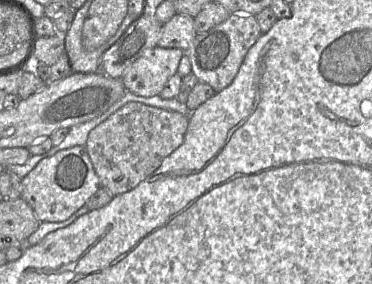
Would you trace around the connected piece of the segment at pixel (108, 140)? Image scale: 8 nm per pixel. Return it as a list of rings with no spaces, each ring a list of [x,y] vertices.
[[[128,102],[92,129],[85,148],[100,186],[113,197],[134,189],[184,141],[189,114]]]

